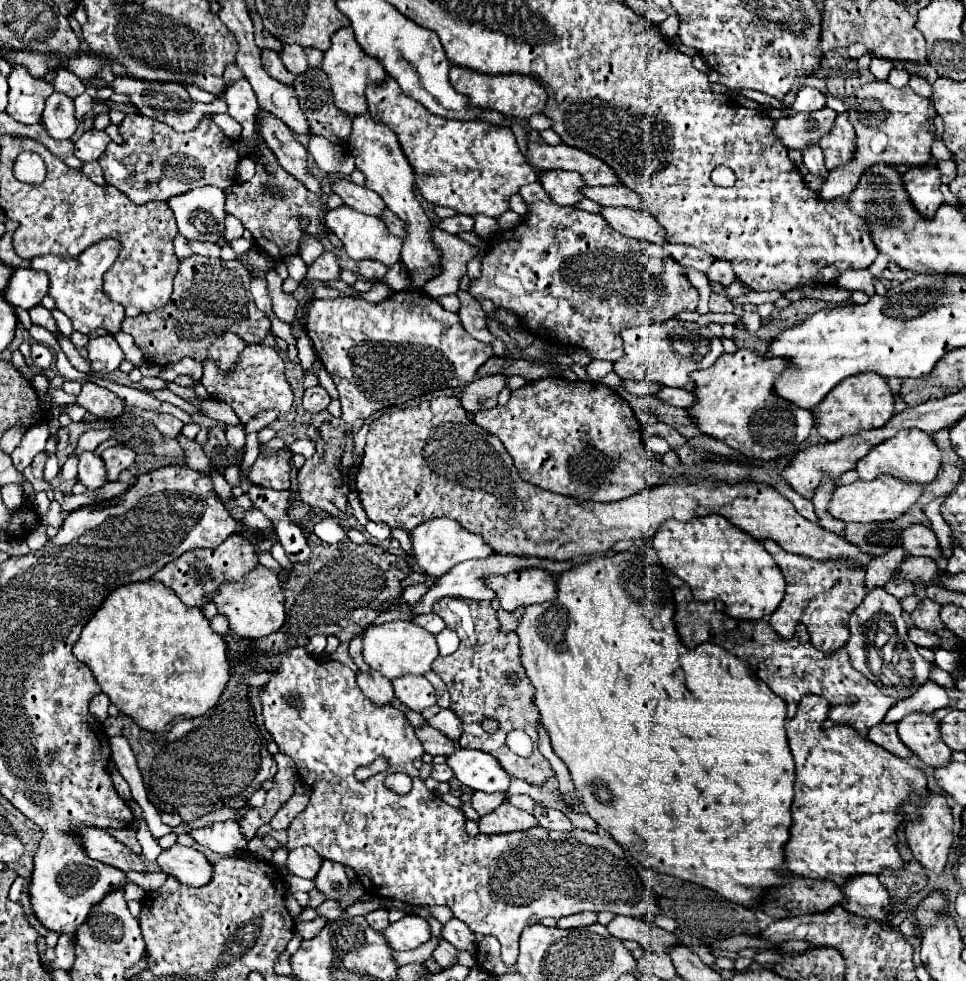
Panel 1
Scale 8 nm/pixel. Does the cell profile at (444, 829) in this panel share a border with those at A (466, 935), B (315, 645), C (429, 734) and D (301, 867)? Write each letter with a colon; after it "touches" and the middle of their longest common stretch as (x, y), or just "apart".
A: touches (464, 924)
B: touches (310, 654)
C: touches (419, 740)
D: touches (308, 846)

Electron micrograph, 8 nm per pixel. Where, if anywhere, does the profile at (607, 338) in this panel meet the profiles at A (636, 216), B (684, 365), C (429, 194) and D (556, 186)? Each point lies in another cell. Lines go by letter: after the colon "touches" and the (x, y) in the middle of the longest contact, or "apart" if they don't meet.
A: touches (627, 236)
B: touches (637, 326)
C: touches (527, 184)
D: touches (550, 196)

